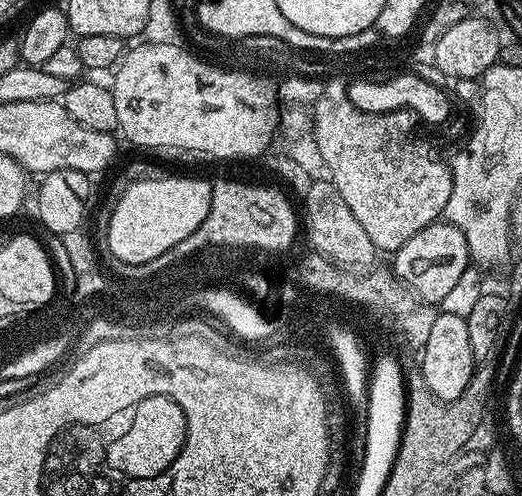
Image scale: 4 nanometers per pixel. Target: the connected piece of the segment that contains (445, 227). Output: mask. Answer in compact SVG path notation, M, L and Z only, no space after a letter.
M448 222L429 223L426 228L419 230L419 234L415 234L415 238L407 238L407 242L403 242L403 246L399 246L397 251L392 253L391 260L393 260L391 269L394 275L414 296L432 306L440 305L441 300L453 289L455 282L462 277L463 272L471 267L467 238L459 226Z

